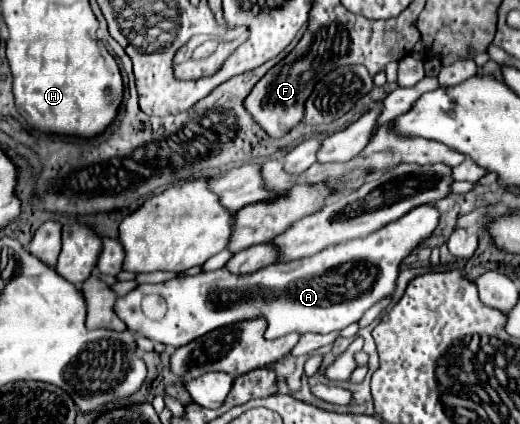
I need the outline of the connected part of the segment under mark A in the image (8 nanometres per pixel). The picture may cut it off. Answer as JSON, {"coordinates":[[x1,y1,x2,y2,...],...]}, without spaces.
{"coordinates":[[426,204,422,208,412,208,406,216,394,220,392,224,380,228,374,234,368,234,366,238,356,238,344,244,328,246,316,256,300,258,288,264,270,264,270,268,262,268,250,276,234,276,226,268,220,268,214,272,204,272,188,278,174,278,160,284,140,284,132,292,116,300,114,312,130,332,150,338,154,342,162,342,170,348,184,346,214,328,258,316,264,316,268,320,266,328,268,340,286,336,294,330,300,334,304,332,328,334,334,330,342,330,352,322,358,322,372,304,394,292,394,282,398,276,400,262,416,248,418,242,422,242,434,232,438,220,440,220,438,208,434,204]]}

